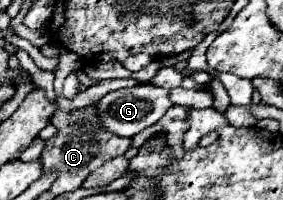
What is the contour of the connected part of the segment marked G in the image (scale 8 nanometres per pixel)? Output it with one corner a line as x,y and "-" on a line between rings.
135,85
135,87
127,87
127,89
117,89
117,91
107,93
103,99
95,101
93,111
95,111
95,115
99,115
103,129
107,129
119,137
133,137
133,135
141,133
143,129
155,125
163,117
163,111
167,111
167,107
173,105
169,101
167,93
169,93
167,89
161,89
155,85

